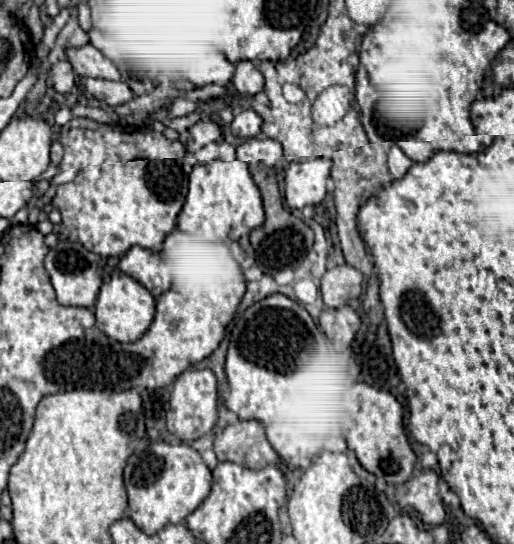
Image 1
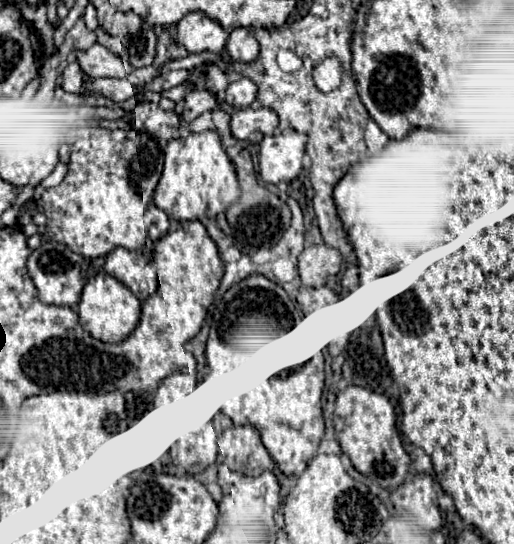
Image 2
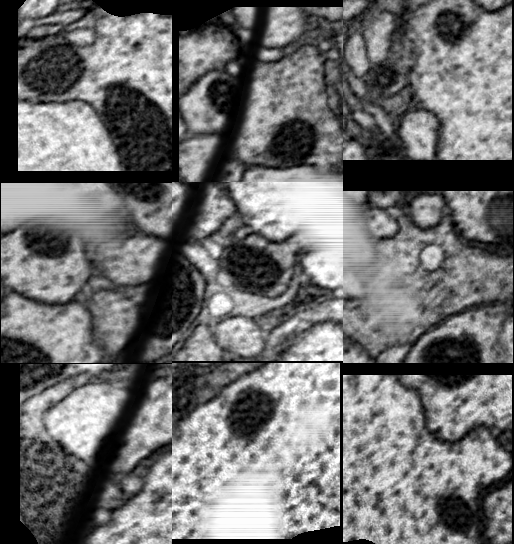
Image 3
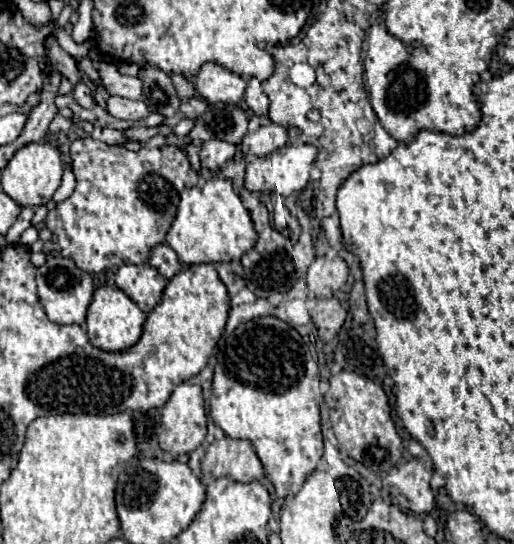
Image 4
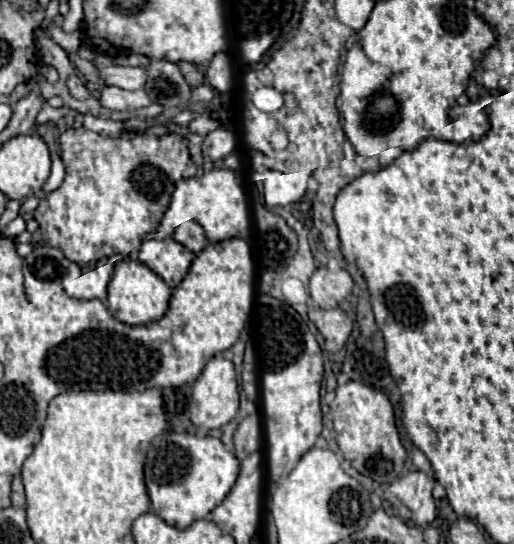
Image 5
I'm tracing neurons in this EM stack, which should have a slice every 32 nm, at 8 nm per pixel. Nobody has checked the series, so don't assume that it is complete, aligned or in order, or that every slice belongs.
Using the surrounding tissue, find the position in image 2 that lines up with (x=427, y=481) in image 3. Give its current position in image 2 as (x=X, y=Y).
(x=502, y=153)

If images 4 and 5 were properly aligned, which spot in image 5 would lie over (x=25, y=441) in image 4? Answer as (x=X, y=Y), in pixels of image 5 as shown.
(x=47, y=417)

